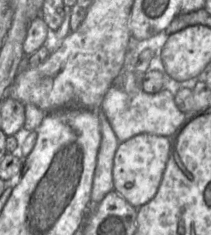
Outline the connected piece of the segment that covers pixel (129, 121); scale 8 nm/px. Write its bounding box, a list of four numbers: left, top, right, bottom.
[101,73,186,142]

